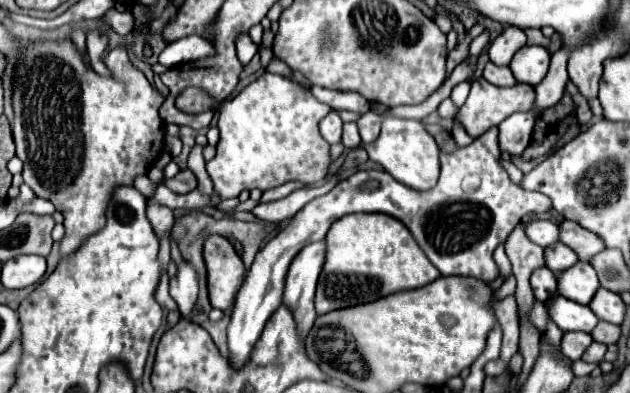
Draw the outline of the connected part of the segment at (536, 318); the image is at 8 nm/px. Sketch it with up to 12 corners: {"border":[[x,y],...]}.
{"border":[[536,302],[532,310],[532,324],[544,330],[544,304]]}

